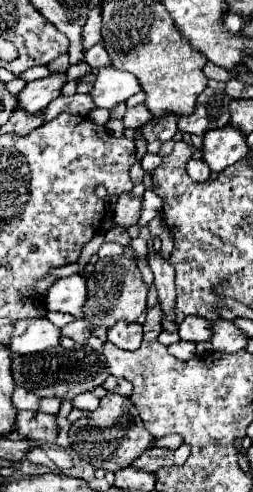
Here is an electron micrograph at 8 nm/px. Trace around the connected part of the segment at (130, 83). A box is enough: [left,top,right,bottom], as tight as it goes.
[90,67,138,111]

